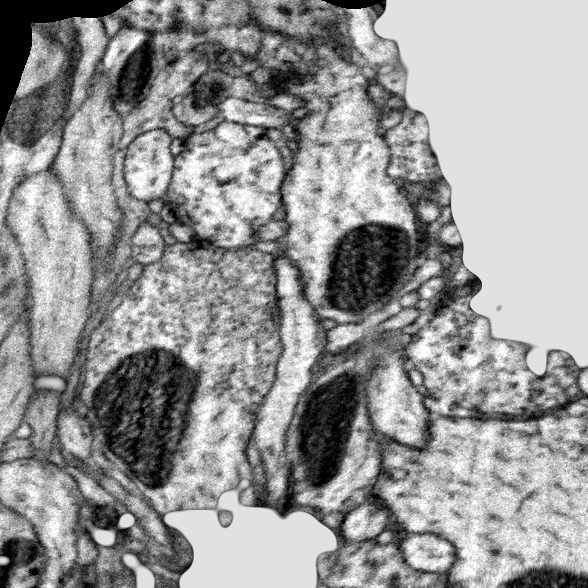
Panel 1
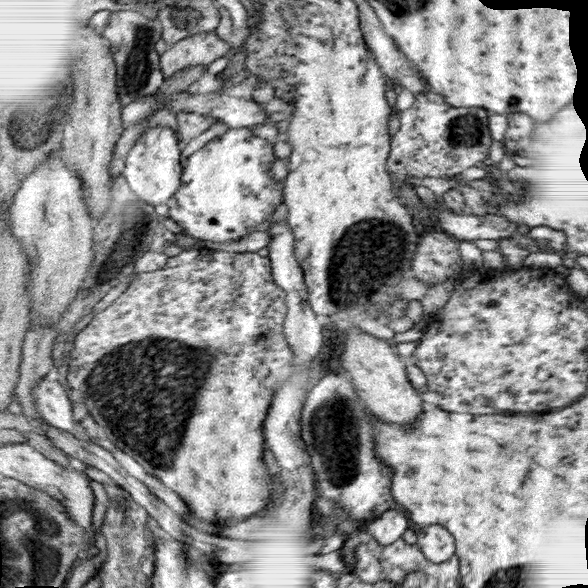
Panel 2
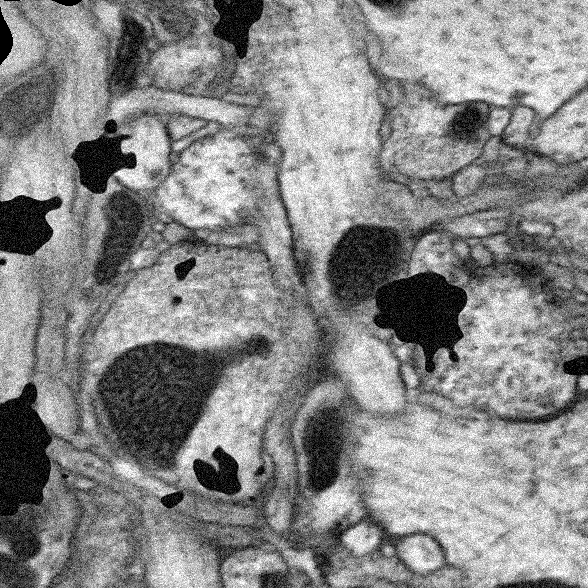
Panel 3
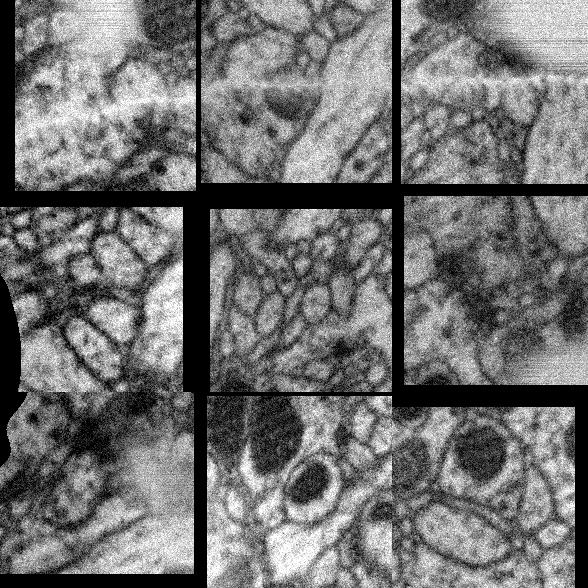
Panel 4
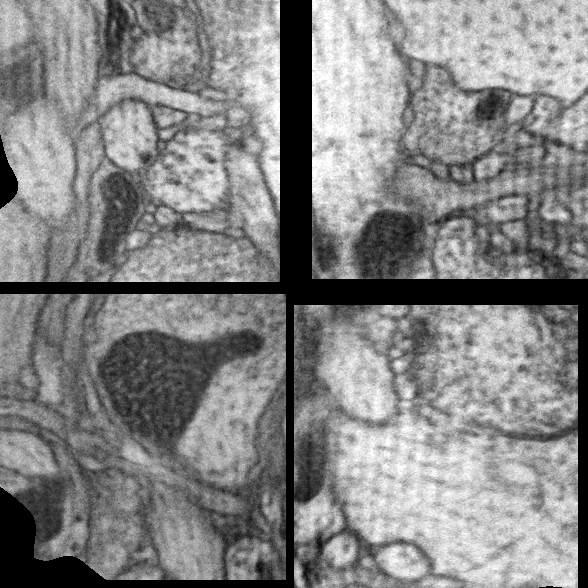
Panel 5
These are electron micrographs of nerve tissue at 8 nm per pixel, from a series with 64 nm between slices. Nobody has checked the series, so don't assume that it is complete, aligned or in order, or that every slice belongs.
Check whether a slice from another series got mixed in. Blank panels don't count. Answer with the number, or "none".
4

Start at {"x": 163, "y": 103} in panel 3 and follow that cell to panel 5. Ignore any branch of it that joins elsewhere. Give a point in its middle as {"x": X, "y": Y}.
{"x": 111, "y": 89}

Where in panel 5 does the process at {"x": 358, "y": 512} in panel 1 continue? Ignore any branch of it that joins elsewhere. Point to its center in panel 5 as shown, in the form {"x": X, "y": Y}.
{"x": 343, "y": 552}

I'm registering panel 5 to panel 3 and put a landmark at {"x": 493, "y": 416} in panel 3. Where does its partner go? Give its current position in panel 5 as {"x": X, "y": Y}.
{"x": 496, "y": 433}

